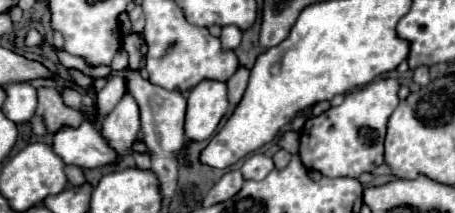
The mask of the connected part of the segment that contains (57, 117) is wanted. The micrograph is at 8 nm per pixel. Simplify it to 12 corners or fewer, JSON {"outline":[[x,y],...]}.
{"outline":[[37,90],[37,116],[49,132],[79,126],[79,110],[65,104],[59,90]]}

